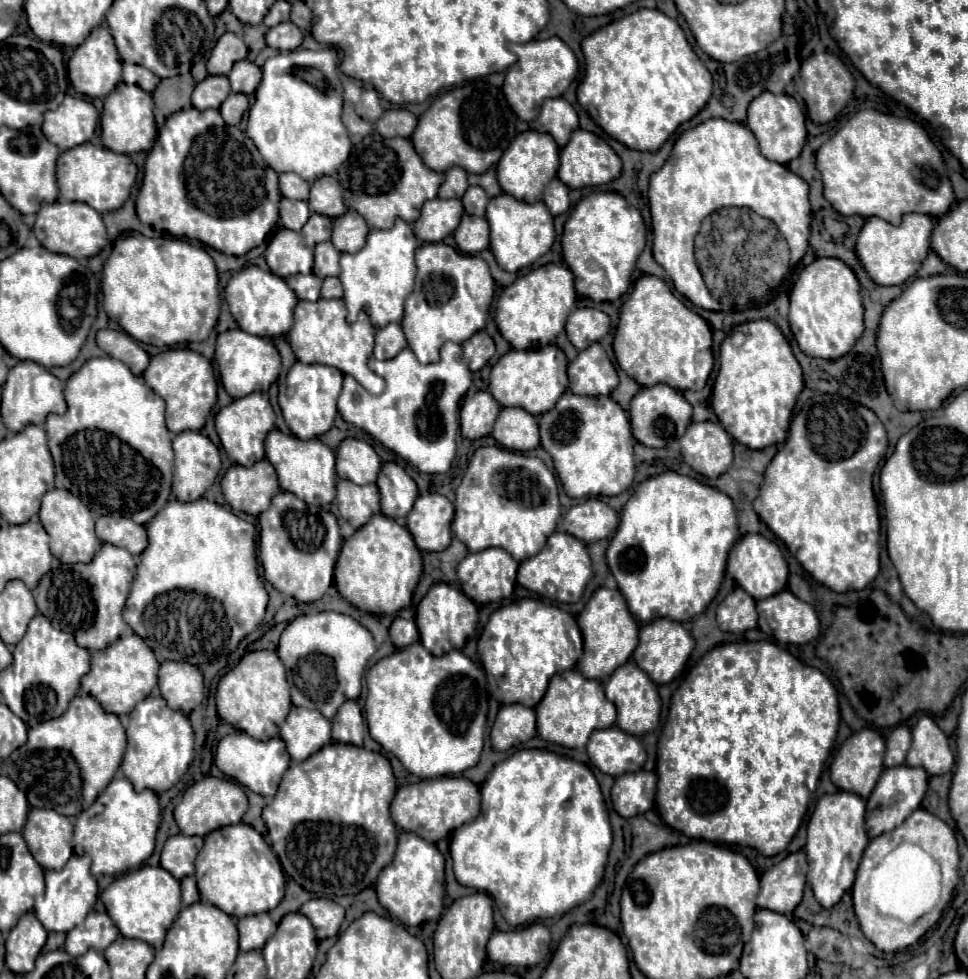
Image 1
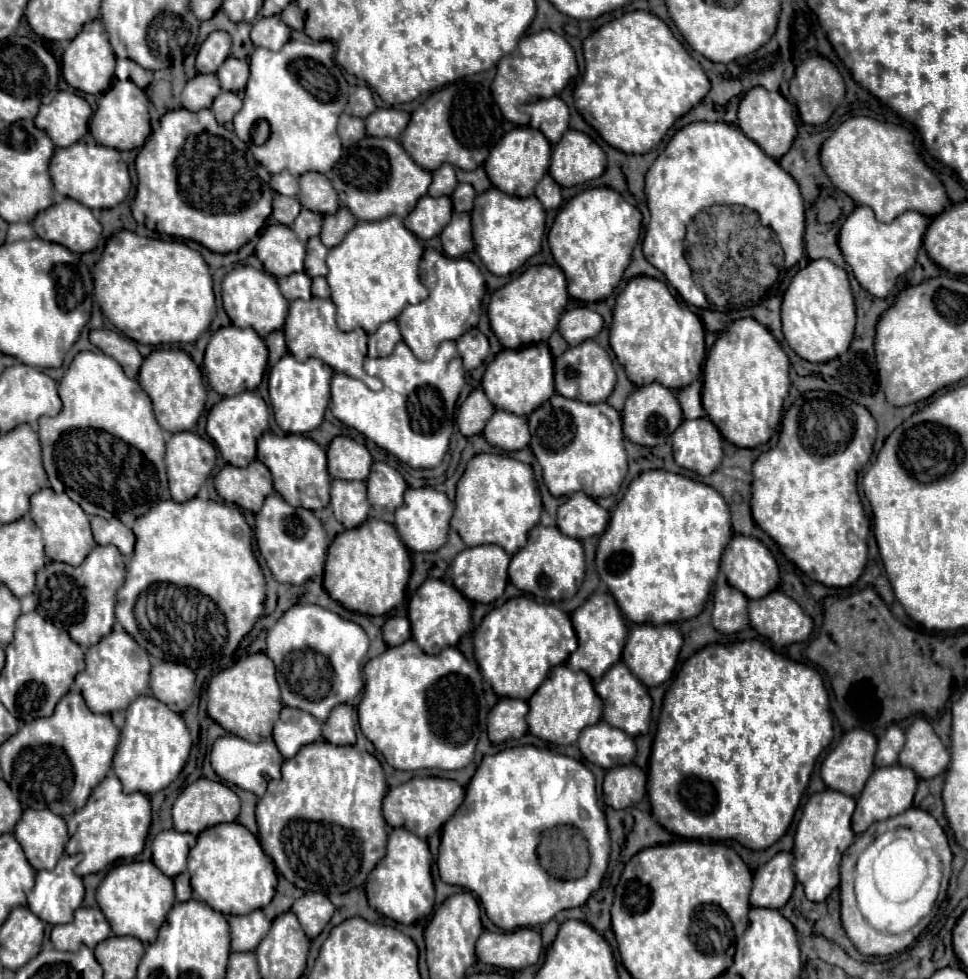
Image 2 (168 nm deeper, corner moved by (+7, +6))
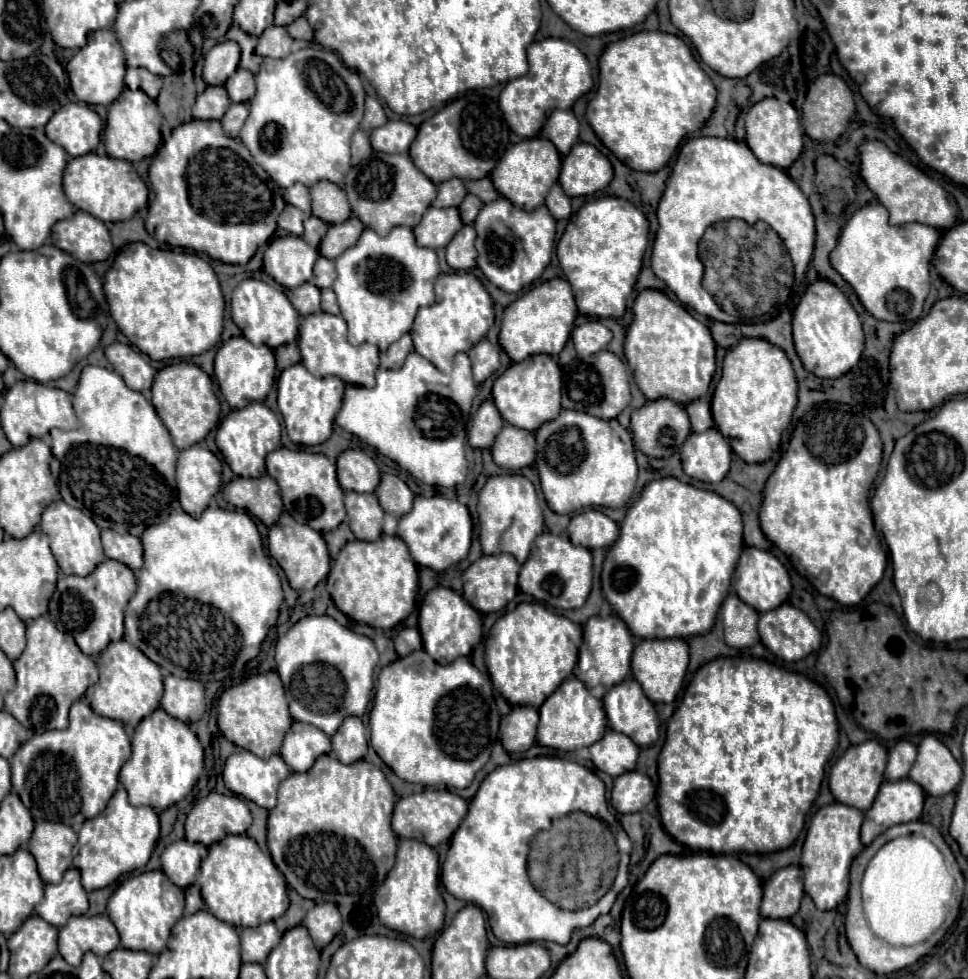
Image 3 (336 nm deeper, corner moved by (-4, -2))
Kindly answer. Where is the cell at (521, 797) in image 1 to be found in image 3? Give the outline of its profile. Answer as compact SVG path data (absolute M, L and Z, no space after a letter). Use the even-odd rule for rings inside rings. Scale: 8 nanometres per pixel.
M558 757L520 759L496 767L480 783L464 821L450 841L446 863L442 865L442 885L456 899L480 907L488 915L492 933L504 943L522 945L532 941L554 941L558 945L568 945L576 929L590 927L596 917L606 915L612 909L618 893L628 883L632 843L618 819L610 813L604 793L604 783L590 769ZM572 811L584 811L604 819L612 829L620 851L620 867L614 887L596 905L580 911L554 907L532 887L526 873L530 839L540 829L550 829L552 819L564 817Z

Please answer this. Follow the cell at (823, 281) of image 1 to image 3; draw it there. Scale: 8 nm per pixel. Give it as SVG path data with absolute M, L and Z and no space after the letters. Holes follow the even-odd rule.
M818 279L806 289L792 317L792 333L796 353L804 367L822 379L842 377L856 367L864 351L864 333L858 313L850 305L848 297L826 279Z

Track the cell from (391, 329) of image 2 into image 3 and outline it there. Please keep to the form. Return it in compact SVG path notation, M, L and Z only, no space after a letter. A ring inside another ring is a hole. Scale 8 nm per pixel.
M406 333L386 349L386 353L382 355L382 367L384 369L400 369L410 351L412 351L412 337Z

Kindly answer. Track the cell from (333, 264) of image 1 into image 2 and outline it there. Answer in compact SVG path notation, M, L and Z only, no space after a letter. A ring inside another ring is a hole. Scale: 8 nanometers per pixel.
M311 237L307 241L307 257L305 257L305 273L309 277L319 277L319 275L327 275L327 259L329 249L321 243L319 237Z

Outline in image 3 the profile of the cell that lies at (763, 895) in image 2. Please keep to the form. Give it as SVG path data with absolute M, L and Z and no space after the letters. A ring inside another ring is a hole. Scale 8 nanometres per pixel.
M790 865L778 869L764 883L764 899L760 913L762 917L790 919L798 911L802 895L804 895L804 883L800 877L800 867Z

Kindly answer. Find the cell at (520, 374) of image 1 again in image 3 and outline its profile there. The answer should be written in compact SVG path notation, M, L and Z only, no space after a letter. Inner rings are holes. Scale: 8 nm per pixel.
M540 355L540 357L528 357L528 361L510 365L494 381L492 397L506 423L534 433L542 423L554 421L558 417L562 409L560 389L562 389L562 377L560 377L558 363L548 355Z

